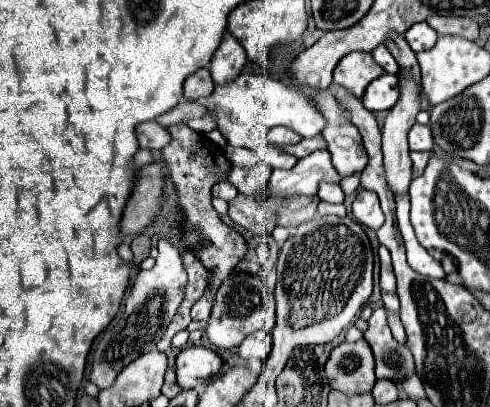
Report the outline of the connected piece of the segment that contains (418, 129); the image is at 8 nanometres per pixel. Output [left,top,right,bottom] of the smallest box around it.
[409,124,433,150]

